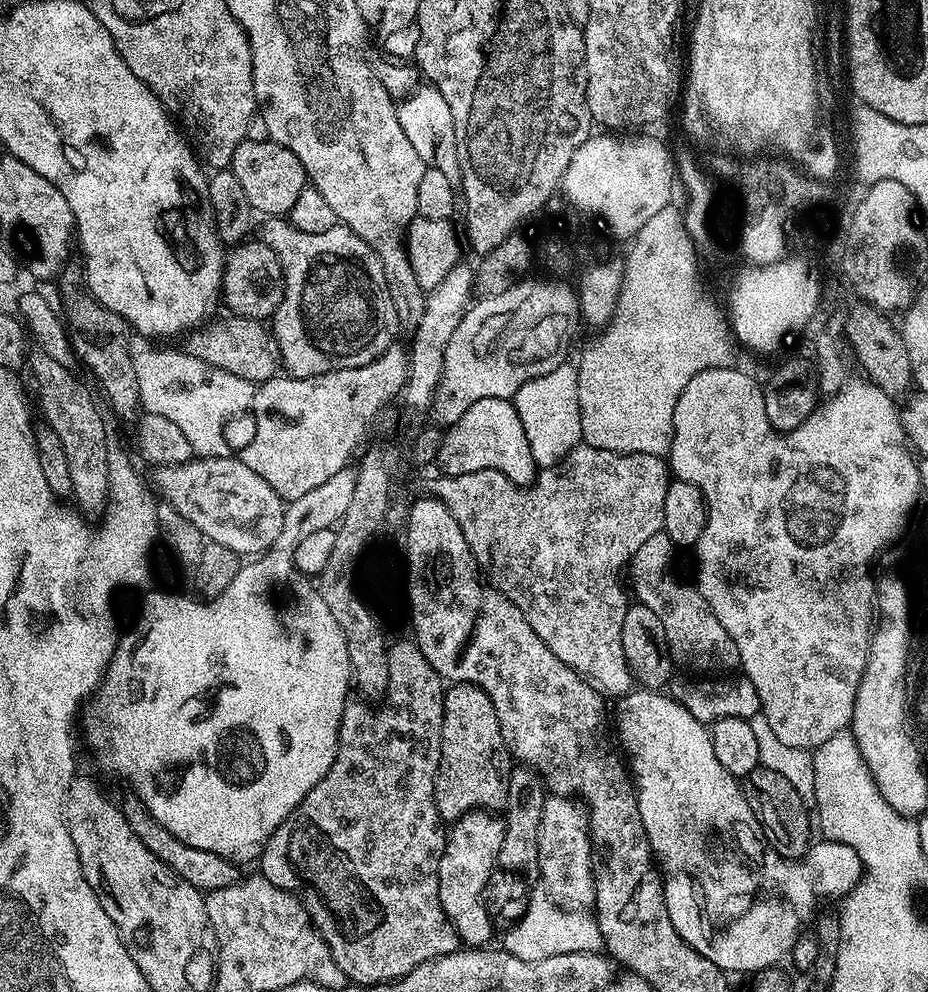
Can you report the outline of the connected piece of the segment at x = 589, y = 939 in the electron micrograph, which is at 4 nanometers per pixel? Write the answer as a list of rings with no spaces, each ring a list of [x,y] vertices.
[[[529,899],[523,916],[505,931],[508,933],[504,936],[504,944],[502,943],[503,951],[526,962],[538,962],[542,958],[554,958],[555,955],[571,952],[601,951],[600,927],[587,911],[565,910],[559,903],[543,899]]]

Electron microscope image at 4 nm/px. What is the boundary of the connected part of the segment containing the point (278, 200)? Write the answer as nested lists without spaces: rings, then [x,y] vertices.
[[[245,138],[236,150],[230,165],[230,171],[242,186],[242,194],[250,209],[257,208],[268,218],[283,217],[294,206],[298,194],[306,187],[306,177],[302,162],[286,146],[277,144],[271,138],[252,140]]]

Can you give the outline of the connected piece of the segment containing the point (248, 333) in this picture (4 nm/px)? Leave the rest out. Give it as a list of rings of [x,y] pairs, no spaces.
[[[228,314],[225,317],[225,320],[216,318],[207,326],[189,331],[186,351],[194,358],[202,358],[202,362],[210,366],[226,370],[243,380],[250,380],[257,386],[271,380],[278,372],[278,353],[271,331],[261,321],[249,316]]]

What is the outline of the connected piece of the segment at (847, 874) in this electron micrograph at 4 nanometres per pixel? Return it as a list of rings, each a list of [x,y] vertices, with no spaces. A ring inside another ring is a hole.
[[[633,690],[627,696],[619,697],[617,704],[620,705],[616,708],[614,728],[615,731],[616,728],[620,731],[621,745],[619,744],[619,747],[626,757],[626,764],[630,769],[630,779],[636,789],[638,814],[642,814],[642,826],[646,830],[646,838],[650,842],[655,863],[659,867],[664,882],[664,901],[666,902],[666,910],[670,914],[670,922],[674,922],[674,930],[678,930],[680,937],[691,948],[698,950],[698,954],[702,954],[702,958],[714,962],[714,966],[718,966],[726,974],[733,974],[732,972],[755,974],[764,968],[779,965],[780,959],[795,946],[796,939],[799,938],[804,924],[811,925],[813,923],[814,917],[817,915],[816,903],[819,902],[820,896],[825,896],[828,900],[834,899],[835,896],[843,898],[860,881],[862,865],[858,854],[849,844],[821,839],[820,844],[814,845],[809,852],[806,852],[806,859],[803,862],[786,859],[779,851],[775,852],[768,845],[770,843],[769,837],[761,828],[760,821],[752,813],[750,802],[746,802],[741,781],[730,775],[726,766],[722,766],[722,762],[718,762],[718,758],[714,754],[711,731],[698,718],[694,718],[694,714],[690,714],[690,710],[686,710],[686,706],[682,706],[677,700],[672,699],[671,695],[660,690]]]

